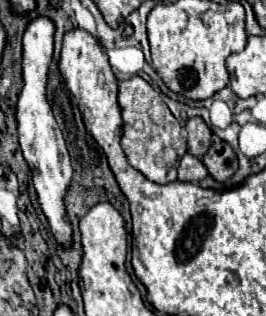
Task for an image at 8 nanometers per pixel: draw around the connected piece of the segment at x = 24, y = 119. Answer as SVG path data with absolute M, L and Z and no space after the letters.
M38 17L30 21L26 33L24 33L24 89L18 97L18 111L16 111L16 121L18 121L18 137L20 137L20 147L24 153L24 159L32 171L32 183L38 195L38 203L42 213L46 215L50 223L50 231L58 245L64 249L70 249L72 245L72 225L66 219L66 205L64 197L68 193L70 181L72 181L72 165L70 165L70 155L66 149L66 141L54 121L54 113L46 101L46 75L48 75L48 65L52 61L52 51L54 51L54 23L48 17Z

